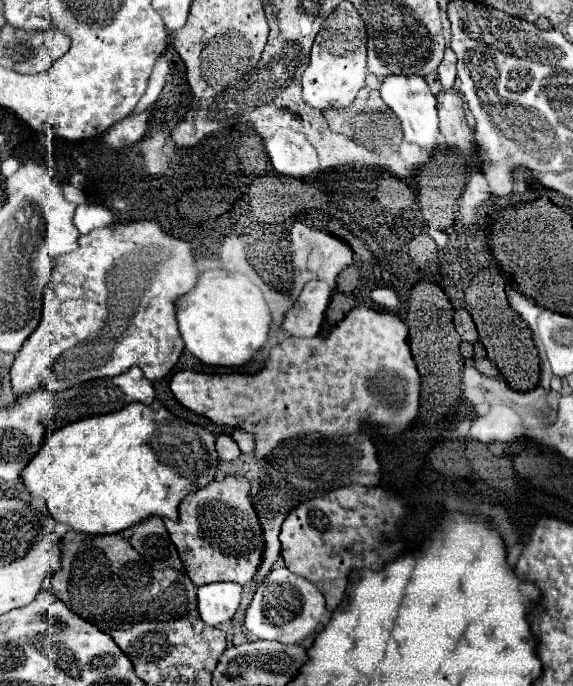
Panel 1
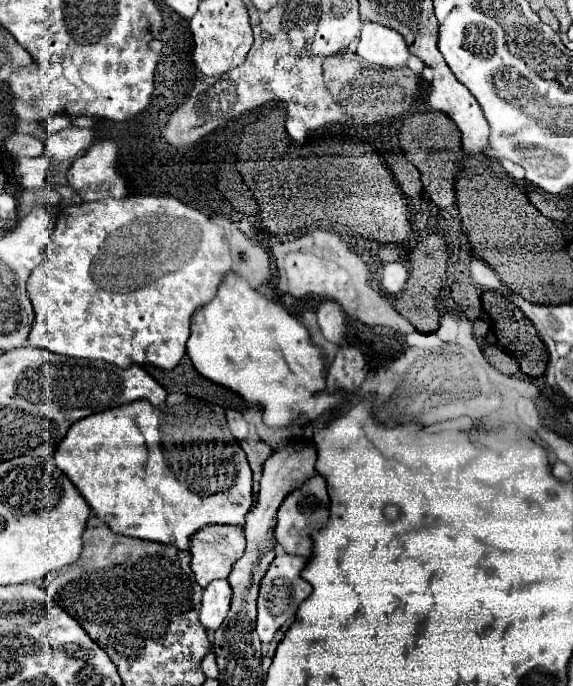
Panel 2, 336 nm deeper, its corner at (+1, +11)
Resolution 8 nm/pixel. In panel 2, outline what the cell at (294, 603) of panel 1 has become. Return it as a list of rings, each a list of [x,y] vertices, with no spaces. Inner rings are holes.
[[[281,554],[281,556],[277,556],[271,562],[271,566],[269,566],[269,570],[267,570],[263,582],[261,582],[259,600],[257,600],[259,614],[257,614],[255,630],[257,630],[259,638],[261,638],[261,642],[271,642],[273,636],[277,634],[277,630],[283,624],[289,624],[295,618],[299,604],[305,598],[309,598],[309,594],[311,594],[313,588],[311,588],[311,584],[307,580],[301,578],[301,570],[305,568],[305,564],[307,564],[307,558],[303,558],[303,556],[291,556],[291,554]]]

